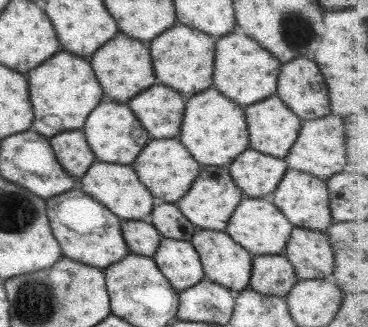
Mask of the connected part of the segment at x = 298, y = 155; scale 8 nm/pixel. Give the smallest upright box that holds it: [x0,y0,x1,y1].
[284,115,346,180]

